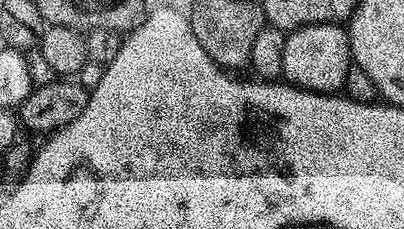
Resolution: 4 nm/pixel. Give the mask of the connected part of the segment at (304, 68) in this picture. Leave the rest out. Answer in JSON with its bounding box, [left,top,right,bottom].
[283,23,353,95]

